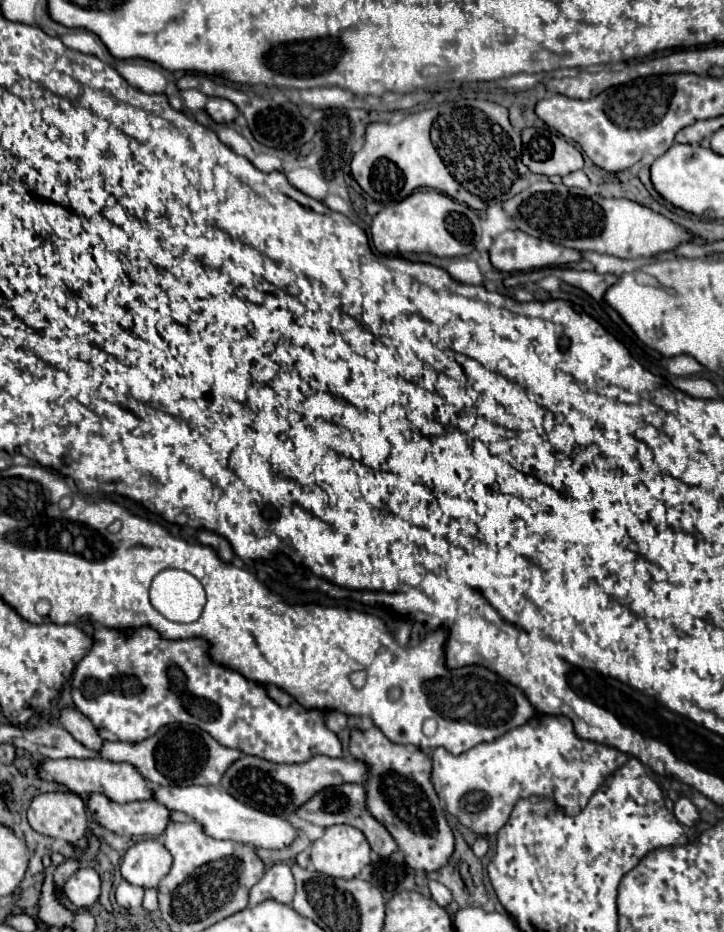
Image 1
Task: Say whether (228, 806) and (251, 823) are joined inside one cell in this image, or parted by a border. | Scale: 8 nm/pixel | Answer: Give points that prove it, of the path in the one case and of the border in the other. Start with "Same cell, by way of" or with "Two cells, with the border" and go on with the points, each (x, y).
Same cell, by way of (241, 824)

